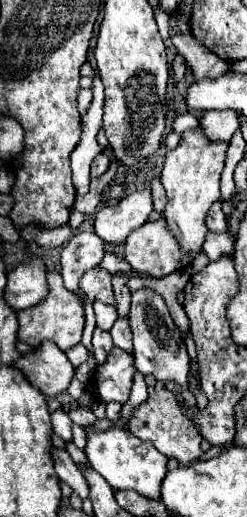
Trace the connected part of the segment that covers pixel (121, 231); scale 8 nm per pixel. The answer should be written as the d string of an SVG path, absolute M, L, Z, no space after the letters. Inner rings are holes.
M137 189L131 195L123 197L115 207L103 207L95 215L95 233L111 243L117 245L127 239L127 235L143 225L153 211L153 195L151 189Z

